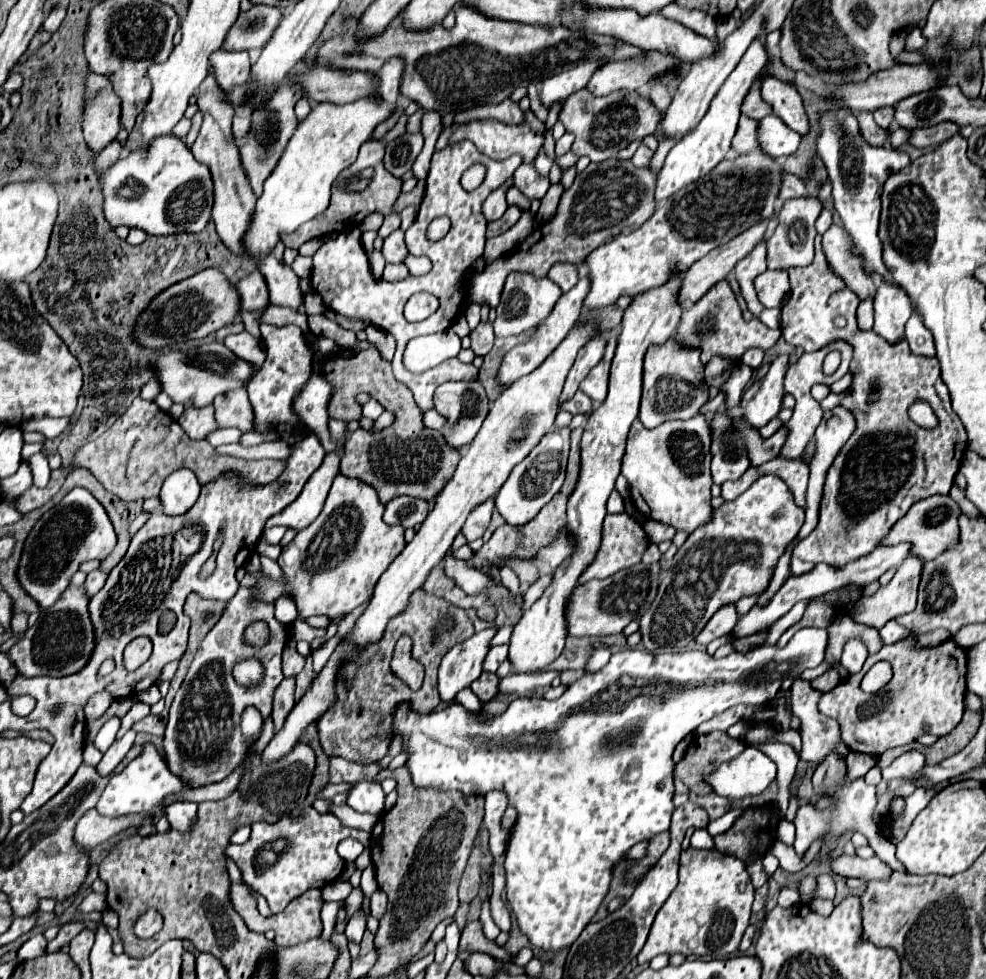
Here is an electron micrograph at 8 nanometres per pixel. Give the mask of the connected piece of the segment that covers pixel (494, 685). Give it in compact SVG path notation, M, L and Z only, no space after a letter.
M483 672L473 684L471 684L471 690L473 694L483 702L483 704L489 704L493 698L499 696L499 676L497 674L487 674Z

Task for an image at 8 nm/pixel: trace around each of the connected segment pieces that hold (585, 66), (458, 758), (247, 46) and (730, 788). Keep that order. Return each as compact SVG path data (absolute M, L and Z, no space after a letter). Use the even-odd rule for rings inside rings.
M607 58L599 60L587 60L579 66L565 70L561 74L555 74L553 78L547 78L541 88L541 102L545 108L549 108L553 102L561 102L563 98L571 96L577 90L583 90L591 78L591 72L599 70L603 64L607 64Z
M803 628L799 632L795 632L795 636L789 640L787 646L779 648L779 646L761 646L755 648L747 654L729 654L721 660L709 656L703 650L687 650L687 652L675 652L675 654L651 654L647 650L621 650L615 652L611 656L611 660L607 662L607 666L603 670L599 670L597 674L583 674L573 686L569 686L561 698L557 700L545 700L545 698L523 698L523 700L515 700L511 702L511 706L505 710L503 716L497 716L491 720L489 714L479 714L479 716L471 716L461 704L451 704L441 712L431 712L427 716L419 716L417 712L411 712L411 708L407 704L401 704L395 712L395 734L403 736L403 748L405 752L409 752L409 760L407 760L407 768L411 772L413 784L417 788L439 788L439 790L459 790L465 796L485 796L489 790L505 790L509 794L509 804L517 808L517 822L513 826L513 834L509 838L509 846L507 846L507 858L505 858L505 870L507 870L507 904L509 908L515 912L517 922L521 932L531 940L533 946L551 952L551 950L559 950L563 946L571 946L577 936L581 934L581 930L589 924L589 920L593 918L593 914L597 912L601 900L605 898L607 890L609 890L609 882L611 882L611 872L613 866L617 862L623 860L623 854L633 848L635 844L665 832L669 828L671 822L671 814L675 810L673 806L673 794L675 794L675 786L673 786L673 770L675 770L675 762L673 762L673 750L675 746L687 736L691 734L699 724L711 720L713 716L725 712L727 708L735 706L735 704L767 704L775 698L775 694L779 692L781 684L785 678L789 676L799 676L805 668L815 668L821 664L821 652L825 652L827 648L827 636L825 630L819 628Z
M253 6L249 12L239 14L237 22L229 30L223 48L225 50L253 50L263 48L273 30L277 28L277 22L281 18L279 8L271 6Z
M745 748L733 760L721 764L705 778L713 792L723 798L741 800L761 794L777 776L775 762L757 748Z

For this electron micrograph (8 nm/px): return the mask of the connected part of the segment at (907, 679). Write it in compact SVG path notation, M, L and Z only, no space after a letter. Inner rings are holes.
M903 640L883 646L877 654L869 656L859 674L847 676L831 692L825 692L817 706L821 714L827 714L841 724L845 744L853 752L881 756L885 750L909 744L923 734L939 738L947 736L963 716L965 674L967 650L957 646L953 640L919 650L913 648L913 640ZM879 660L887 660L893 666L893 680L881 692L865 694L861 690L861 680Z

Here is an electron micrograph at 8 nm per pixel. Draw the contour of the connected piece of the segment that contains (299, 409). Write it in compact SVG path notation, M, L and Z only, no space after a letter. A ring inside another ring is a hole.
M315 370L311 374L311 382L303 388L303 394L299 394L299 400L295 400L295 412L303 422L315 430L317 438L323 442L325 452L335 452L335 440L331 438L327 430L327 402L333 394L333 386L323 380L323 376Z

